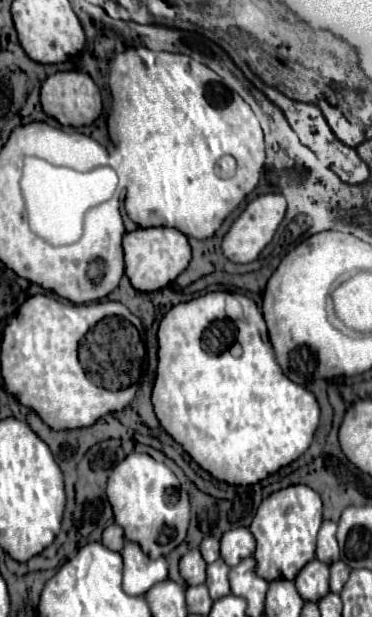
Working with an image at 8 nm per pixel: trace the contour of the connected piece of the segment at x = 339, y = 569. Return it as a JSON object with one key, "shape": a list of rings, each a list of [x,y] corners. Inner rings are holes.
{"shape":[[[338,560],[338,562],[330,564],[330,590],[338,594],[342,590],[342,586],[346,584],[348,576],[350,576],[350,568],[344,562]]]}

